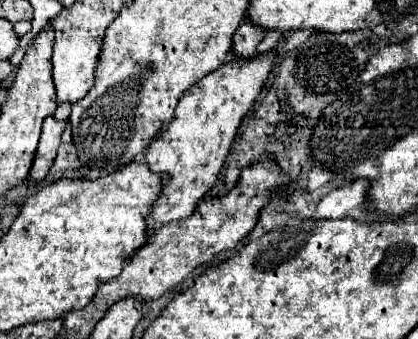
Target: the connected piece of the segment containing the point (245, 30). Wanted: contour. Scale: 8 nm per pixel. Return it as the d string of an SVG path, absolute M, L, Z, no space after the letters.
M245 18L237 28L237 32L233 34L233 52L237 56L251 58L257 52L259 42L265 38L265 32L267 30L263 26L257 26L249 18Z

